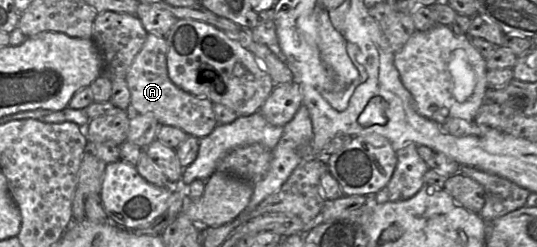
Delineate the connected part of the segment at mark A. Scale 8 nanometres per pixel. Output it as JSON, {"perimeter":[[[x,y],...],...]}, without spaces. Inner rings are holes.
{"perimeter":[[[148,33],[142,49],[136,55],[126,75],[131,113],[151,113],[160,125],[174,126],[183,130],[188,136],[204,138],[217,126],[213,104],[207,98],[196,97],[183,91],[170,80],[167,52],[166,39],[163,36]]]}

